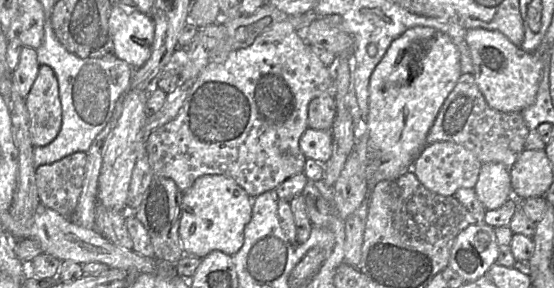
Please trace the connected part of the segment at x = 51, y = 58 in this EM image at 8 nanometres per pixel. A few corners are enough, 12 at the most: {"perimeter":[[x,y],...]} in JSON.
{"perimeter":[[46,21],[40,65],[56,75],[58,135],[35,167],[87,152],[130,86],[114,53],[82,59]]}

